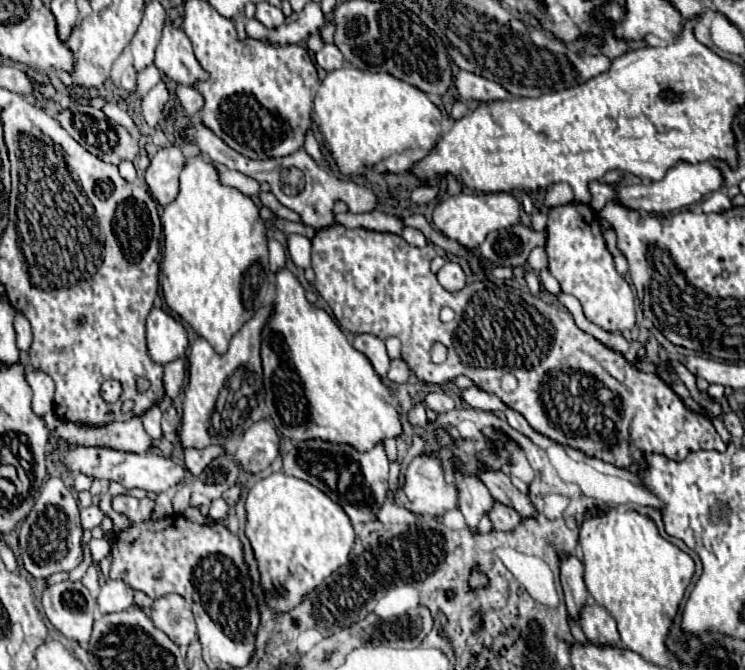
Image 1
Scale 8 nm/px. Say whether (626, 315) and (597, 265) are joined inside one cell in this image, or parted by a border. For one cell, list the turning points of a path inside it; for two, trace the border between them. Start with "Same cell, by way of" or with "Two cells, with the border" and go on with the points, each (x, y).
Same cell, by way of (625, 314)

